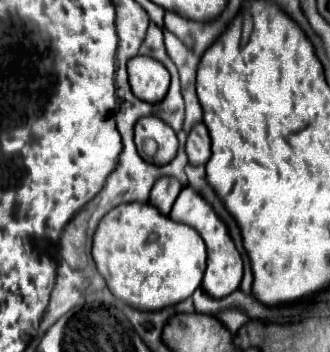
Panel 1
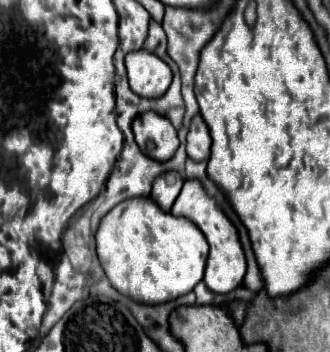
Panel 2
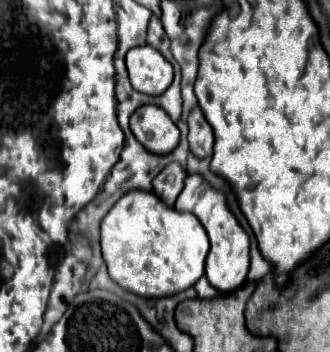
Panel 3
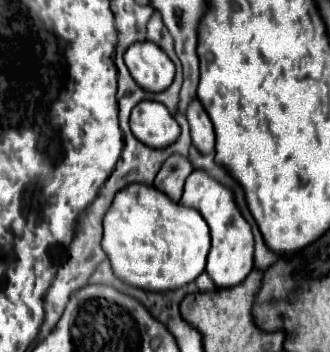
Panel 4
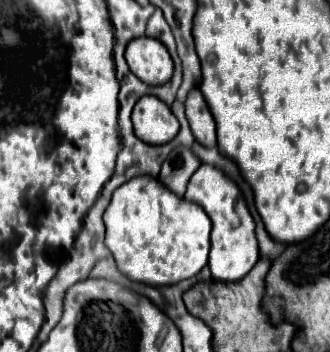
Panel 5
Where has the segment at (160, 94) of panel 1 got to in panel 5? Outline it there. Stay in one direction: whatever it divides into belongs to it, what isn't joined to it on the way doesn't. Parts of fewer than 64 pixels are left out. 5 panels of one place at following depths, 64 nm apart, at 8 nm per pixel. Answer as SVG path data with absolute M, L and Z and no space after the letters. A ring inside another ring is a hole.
M140 36L128 42L126 48L126 62L128 68L146 84L158 86L166 84L172 78L172 58L168 48L150 36Z

